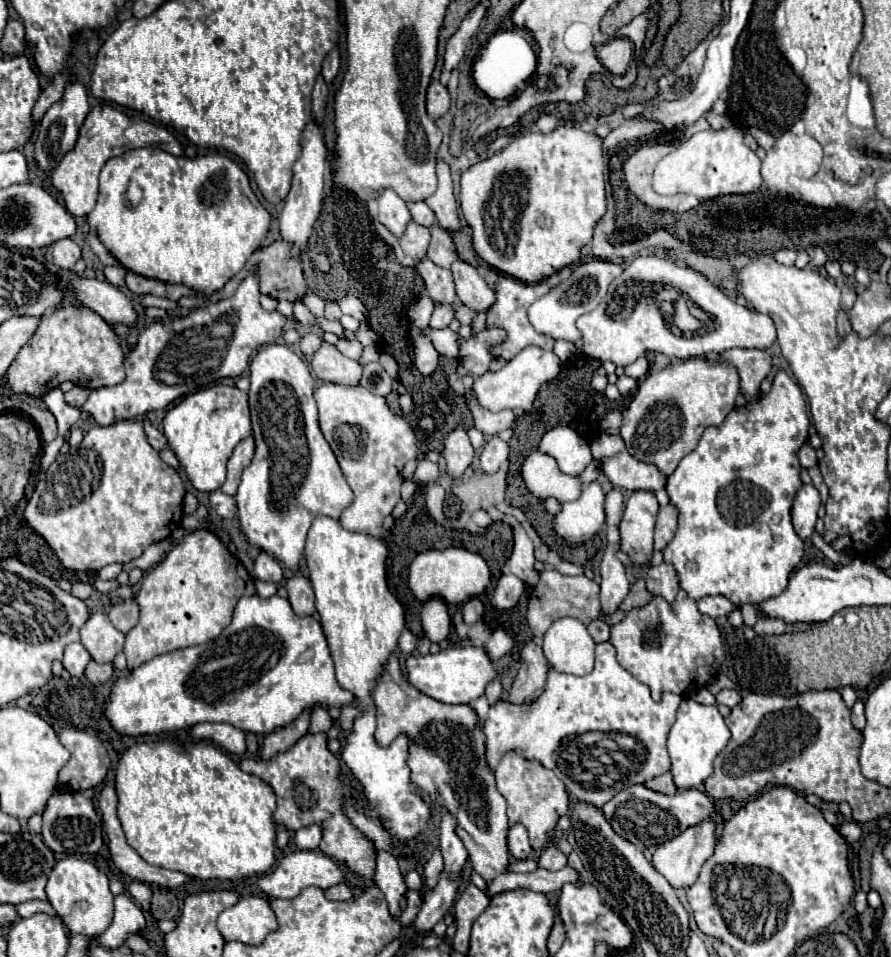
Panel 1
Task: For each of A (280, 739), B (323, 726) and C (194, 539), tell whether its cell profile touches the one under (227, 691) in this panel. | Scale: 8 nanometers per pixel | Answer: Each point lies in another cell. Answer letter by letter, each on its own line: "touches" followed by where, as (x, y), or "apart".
A: touches (288, 723)
B: touches (320, 705)
C: touches (197, 644)

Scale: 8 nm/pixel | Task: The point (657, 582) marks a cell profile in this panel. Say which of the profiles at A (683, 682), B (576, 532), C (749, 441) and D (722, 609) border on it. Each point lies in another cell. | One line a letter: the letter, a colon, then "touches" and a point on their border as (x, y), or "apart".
A: touches (666, 599)
B: apart
C: touches (676, 572)
D: apart

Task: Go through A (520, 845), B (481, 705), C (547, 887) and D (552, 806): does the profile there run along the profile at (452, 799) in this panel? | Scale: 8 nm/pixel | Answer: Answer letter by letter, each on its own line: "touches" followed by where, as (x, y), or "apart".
A: touches (507, 844)
B: touches (476, 716)
C: touches (498, 875)
D: touches (504, 799)

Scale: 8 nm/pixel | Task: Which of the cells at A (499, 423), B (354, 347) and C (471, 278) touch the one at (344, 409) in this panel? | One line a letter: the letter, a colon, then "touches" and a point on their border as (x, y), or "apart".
A: apart
B: apart
C: apart

